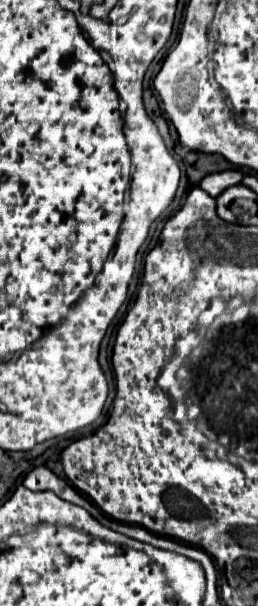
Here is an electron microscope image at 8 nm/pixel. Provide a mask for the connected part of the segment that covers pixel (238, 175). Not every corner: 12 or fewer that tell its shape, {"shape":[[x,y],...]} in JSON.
{"shape":[[238,170],[208,174],[198,186],[216,198],[226,188],[240,184]]}

